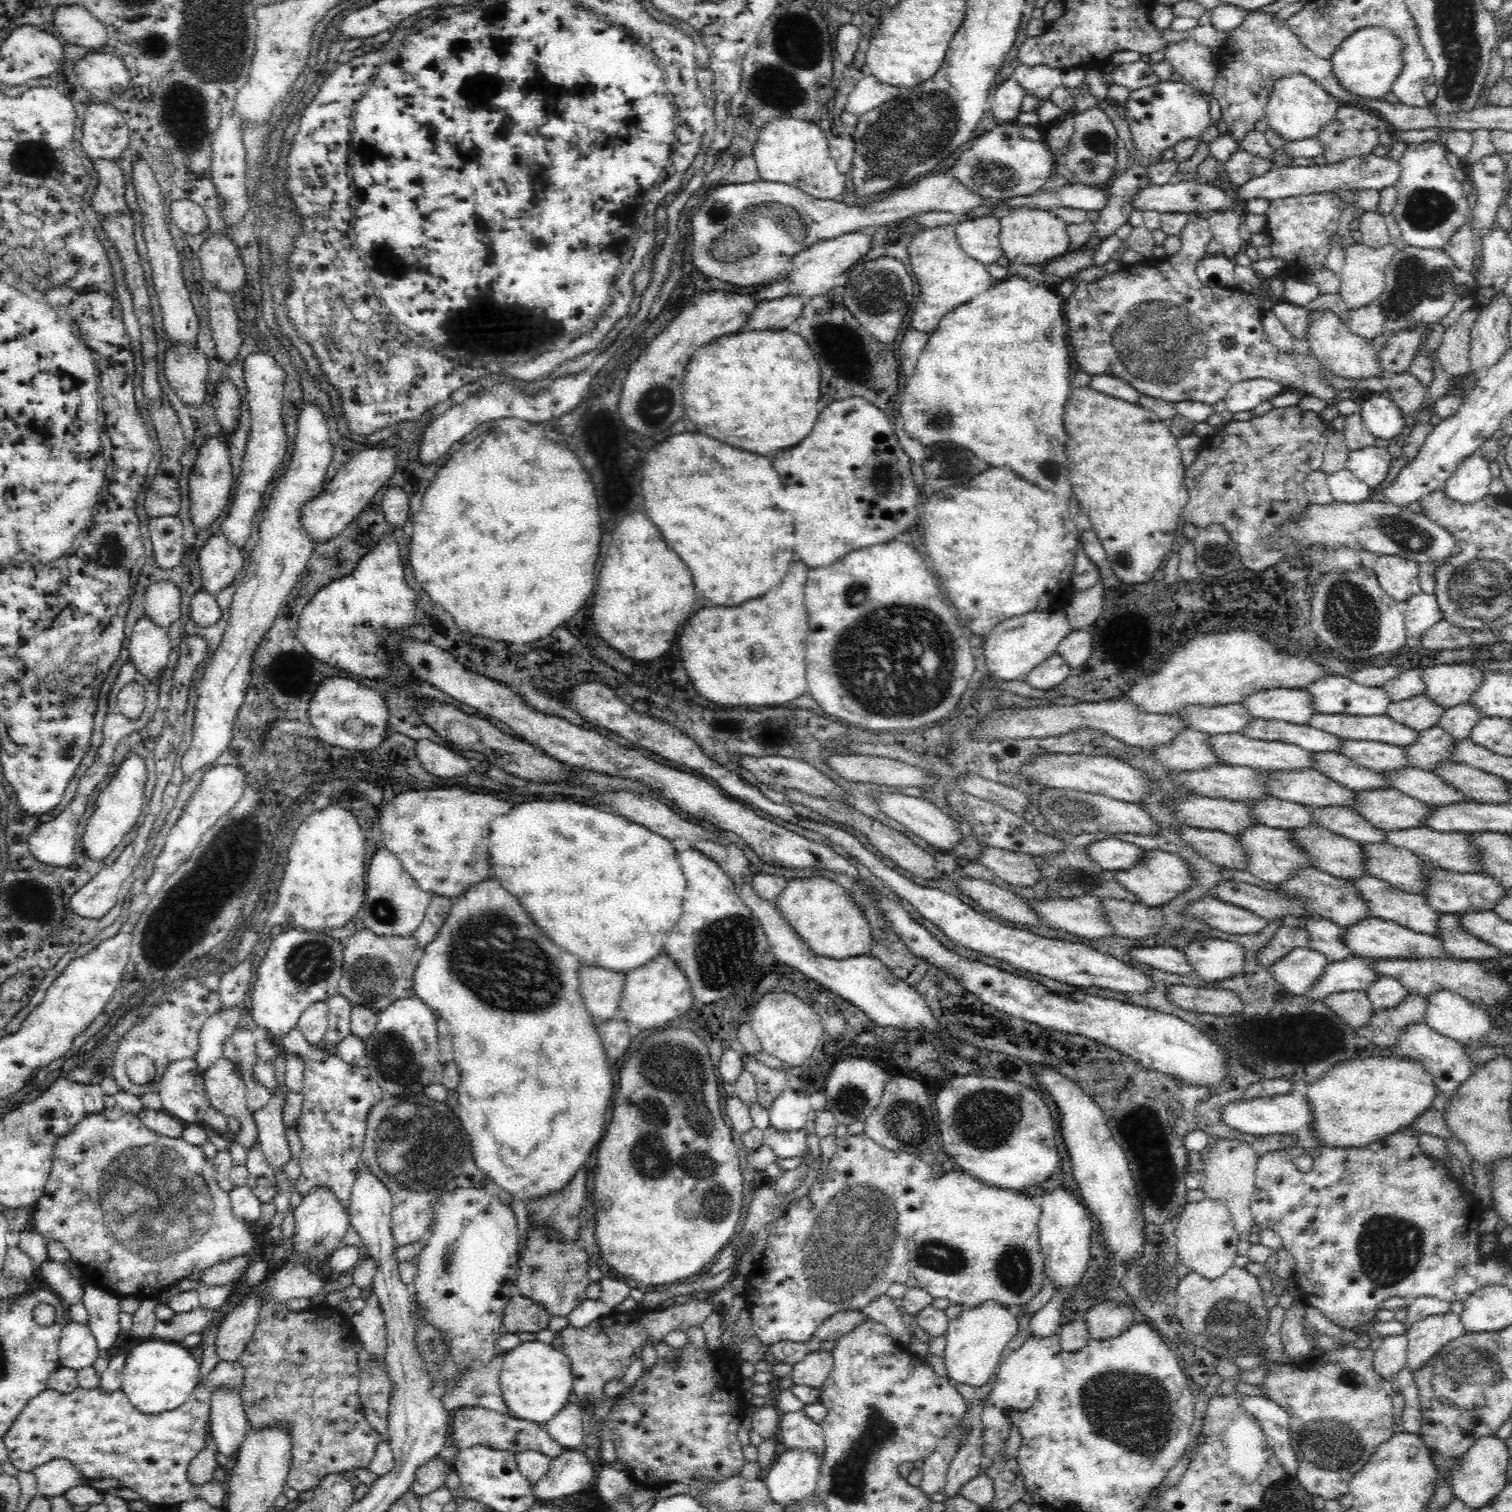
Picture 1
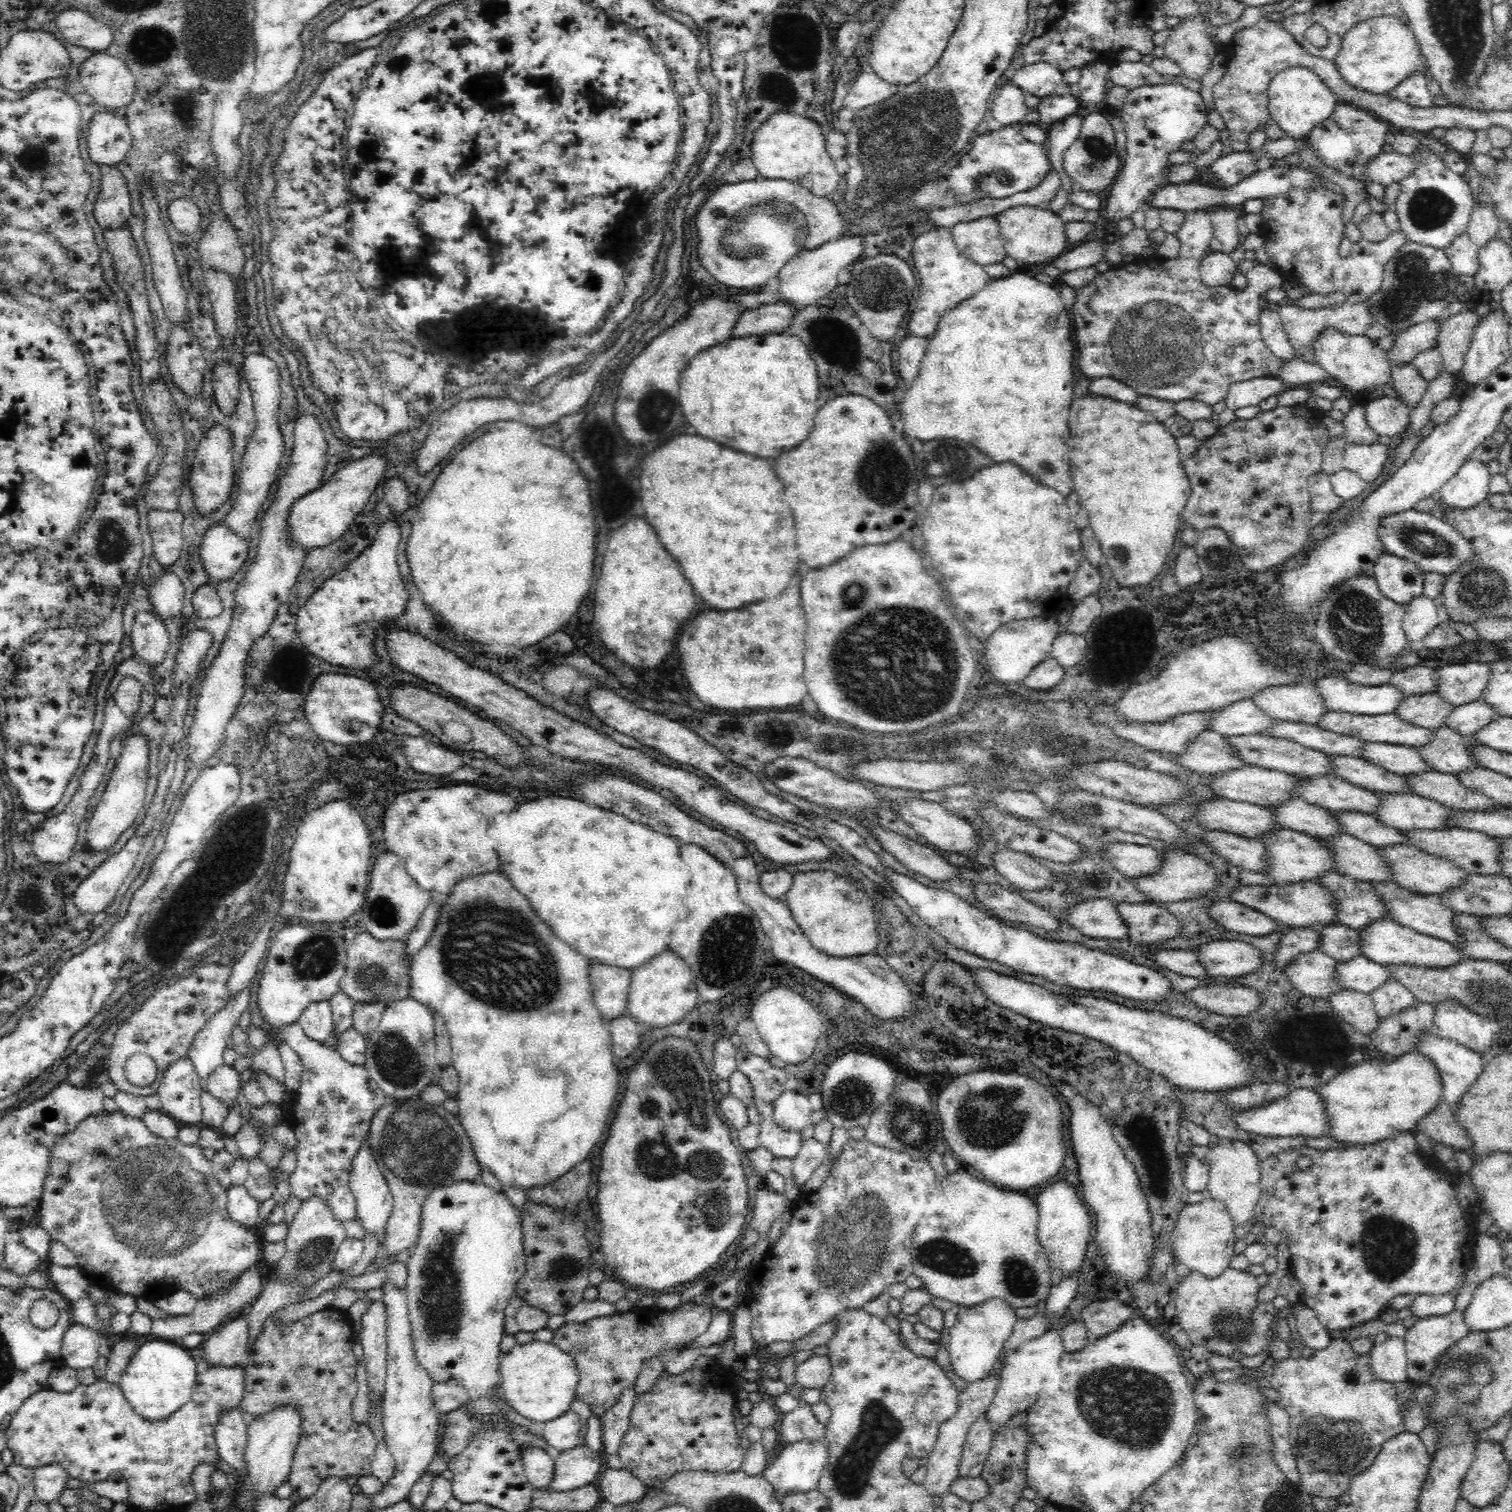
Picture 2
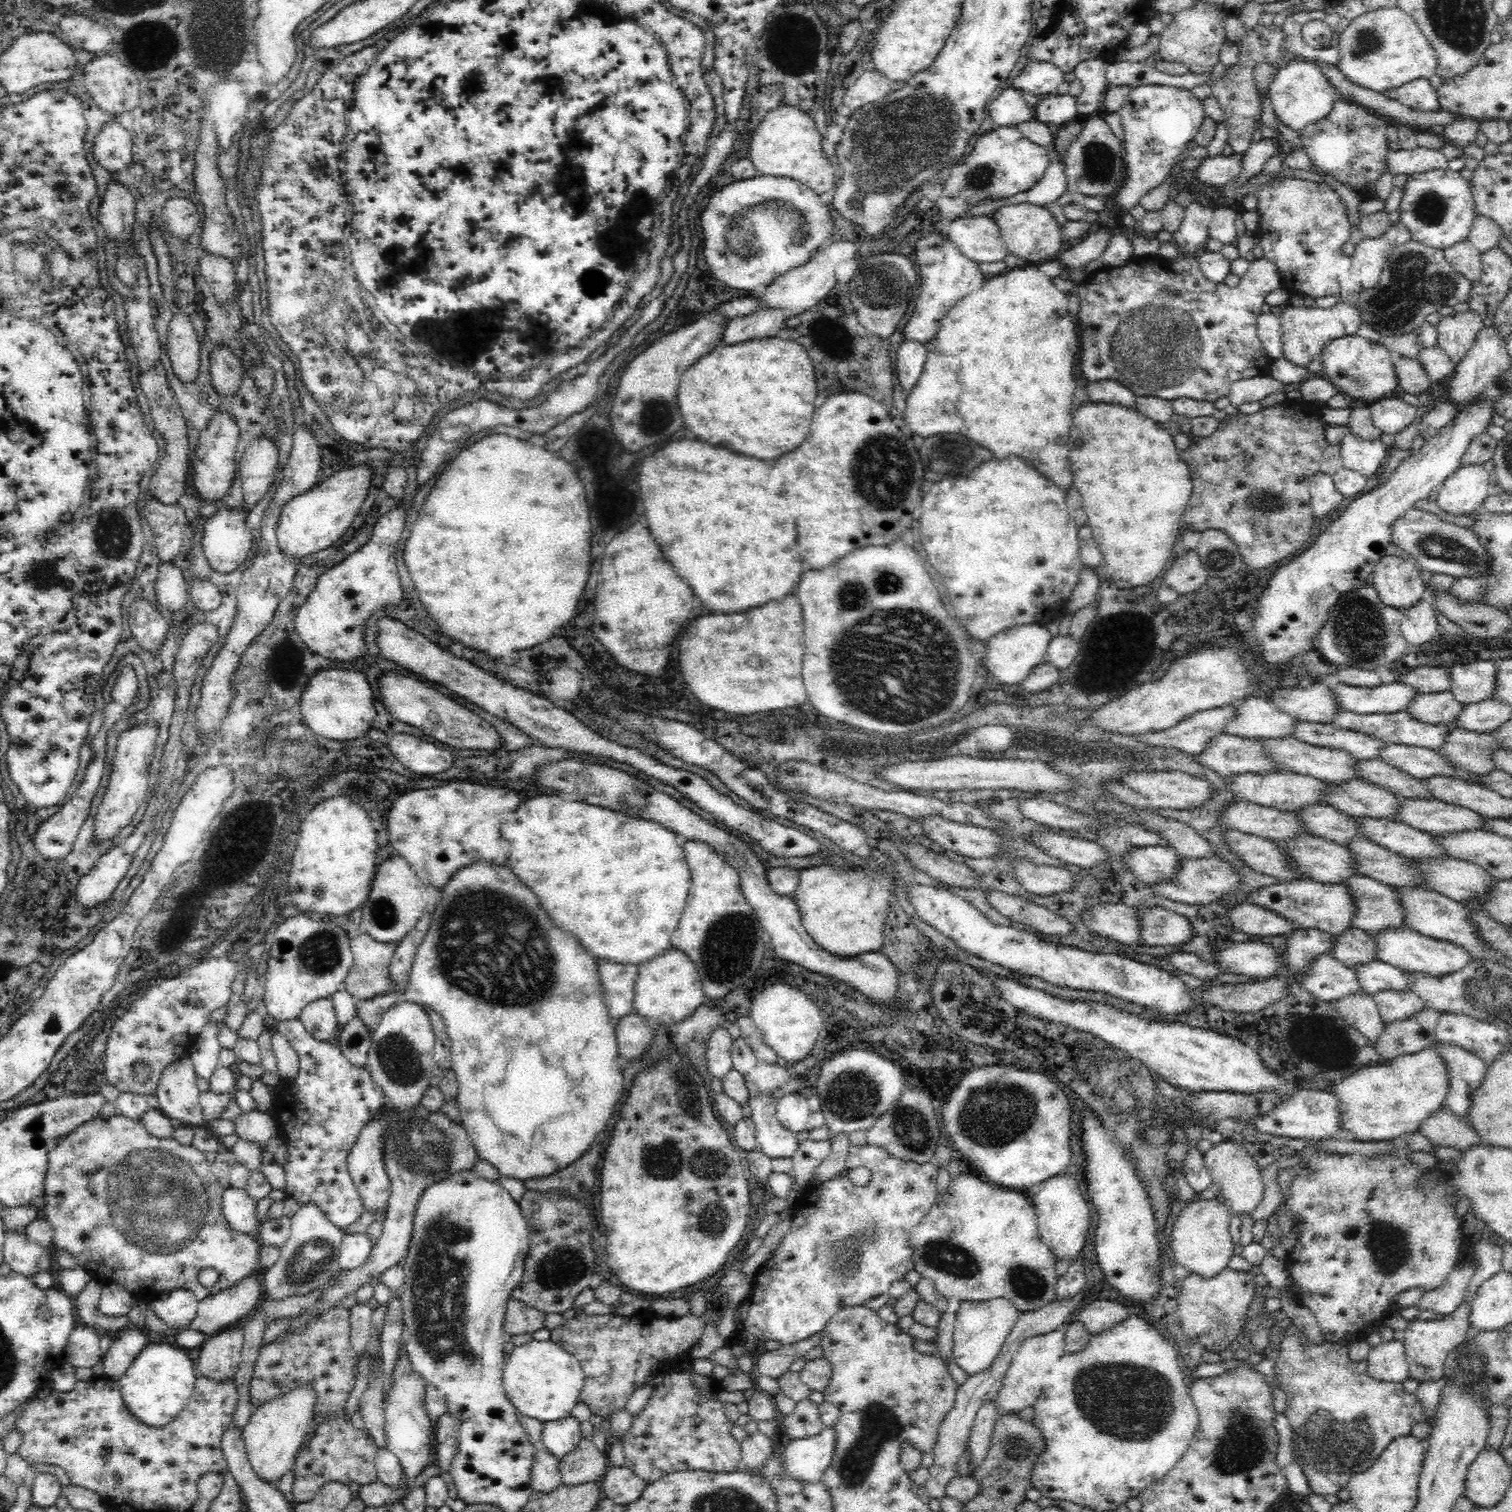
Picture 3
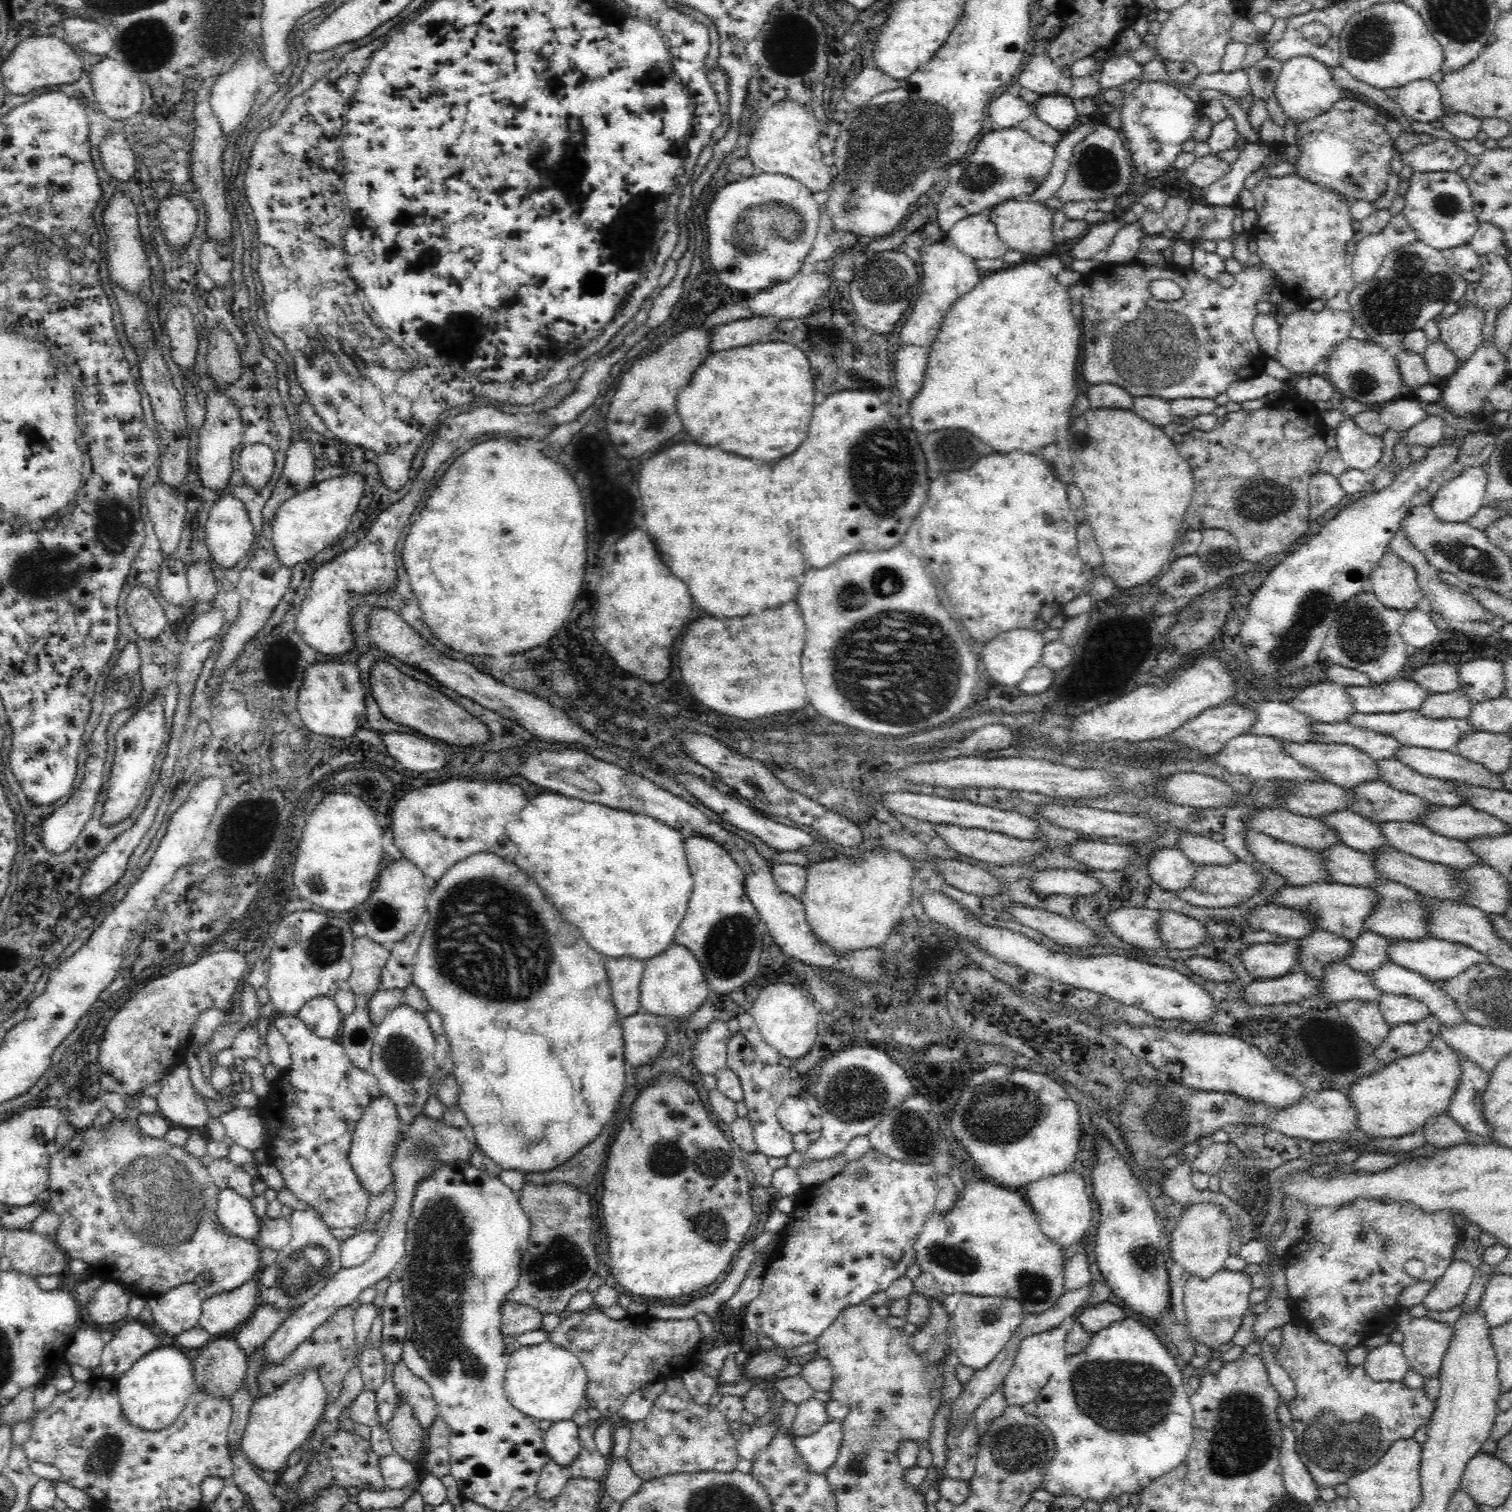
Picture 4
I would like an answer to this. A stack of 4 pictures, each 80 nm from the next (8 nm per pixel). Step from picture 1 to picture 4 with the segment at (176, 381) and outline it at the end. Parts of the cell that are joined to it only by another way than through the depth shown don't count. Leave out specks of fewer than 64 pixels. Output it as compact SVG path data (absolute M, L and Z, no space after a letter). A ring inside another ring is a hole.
M176 302L167 316L166 332L170 337L172 358L182 367L191 367L199 349L199 339L193 324L193 315L186 306Z

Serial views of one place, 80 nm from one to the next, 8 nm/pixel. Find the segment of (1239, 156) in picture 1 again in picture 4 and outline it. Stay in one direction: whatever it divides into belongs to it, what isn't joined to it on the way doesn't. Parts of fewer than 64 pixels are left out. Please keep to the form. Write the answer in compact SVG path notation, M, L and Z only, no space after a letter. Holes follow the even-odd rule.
M1209 152L1206 156L1197 158L1190 167L1184 169L1184 176L1194 187L1205 188L1224 178L1230 169L1230 163Z

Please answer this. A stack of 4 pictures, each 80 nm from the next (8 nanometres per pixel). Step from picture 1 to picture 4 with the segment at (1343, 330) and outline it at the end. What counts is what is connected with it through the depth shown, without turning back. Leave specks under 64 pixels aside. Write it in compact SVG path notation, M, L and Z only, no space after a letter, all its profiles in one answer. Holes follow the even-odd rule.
M1348 338L1336 344L1325 361L1328 367L1323 376L1344 398L1374 408L1382 402L1398 399L1400 396L1403 380L1399 374L1397 361L1384 347L1370 343L1369 340Z

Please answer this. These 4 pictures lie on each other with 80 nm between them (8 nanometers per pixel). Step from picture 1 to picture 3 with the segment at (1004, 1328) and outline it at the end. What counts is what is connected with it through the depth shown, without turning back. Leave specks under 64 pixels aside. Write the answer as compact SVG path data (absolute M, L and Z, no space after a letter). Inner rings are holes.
M994 1298L982 1302L961 1302L953 1329L954 1348L952 1362L956 1363L968 1376L986 1372L1001 1352L1006 1338L1016 1325L1021 1314L1015 1304L1004 1298Z

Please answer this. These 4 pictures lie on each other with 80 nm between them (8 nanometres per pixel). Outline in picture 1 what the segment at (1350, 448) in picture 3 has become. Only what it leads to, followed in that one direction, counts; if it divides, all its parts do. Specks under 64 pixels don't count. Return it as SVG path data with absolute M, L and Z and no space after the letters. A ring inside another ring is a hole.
M1368 446L1362 450L1349 451L1346 469L1351 470L1371 489L1377 488L1392 470L1393 458L1387 448Z

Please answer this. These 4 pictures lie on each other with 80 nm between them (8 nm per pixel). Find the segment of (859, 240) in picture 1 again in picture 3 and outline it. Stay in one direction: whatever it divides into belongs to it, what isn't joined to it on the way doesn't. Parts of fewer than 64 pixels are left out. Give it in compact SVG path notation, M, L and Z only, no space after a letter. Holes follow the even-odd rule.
M834 240L828 247L810 254L810 258L802 266L787 270L782 276L776 278L772 284L769 284L768 292L760 297L763 297L763 301L770 306L770 309L786 310L788 319L798 316L811 309L812 306L816 306L822 298L830 294L830 290L837 283L834 279L836 268L846 260L859 258L859 248L858 244L848 242L848 240Z

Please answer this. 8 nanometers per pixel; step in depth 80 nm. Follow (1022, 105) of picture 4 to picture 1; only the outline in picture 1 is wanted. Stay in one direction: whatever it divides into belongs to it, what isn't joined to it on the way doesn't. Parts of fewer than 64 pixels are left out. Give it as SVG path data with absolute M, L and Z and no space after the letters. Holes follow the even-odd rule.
M1012 76L1004 80L996 90L989 102L998 123L1014 122L1020 112L1020 104L1027 92L1020 86L1020 83Z

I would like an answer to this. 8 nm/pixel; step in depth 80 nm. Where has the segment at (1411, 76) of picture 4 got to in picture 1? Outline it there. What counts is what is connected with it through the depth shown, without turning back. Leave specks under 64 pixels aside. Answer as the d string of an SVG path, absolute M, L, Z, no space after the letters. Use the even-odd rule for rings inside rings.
M1363 27L1348 35L1329 61L1332 73L1348 93L1368 100L1382 99L1403 70L1402 39L1386 27Z

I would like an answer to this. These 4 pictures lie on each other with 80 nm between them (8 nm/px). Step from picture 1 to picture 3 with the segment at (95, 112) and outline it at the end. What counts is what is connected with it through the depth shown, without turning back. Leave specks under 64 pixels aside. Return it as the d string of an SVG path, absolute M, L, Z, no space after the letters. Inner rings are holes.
M105 122L94 134L92 156L111 173L120 172L132 160L132 140L126 128L116 122Z

